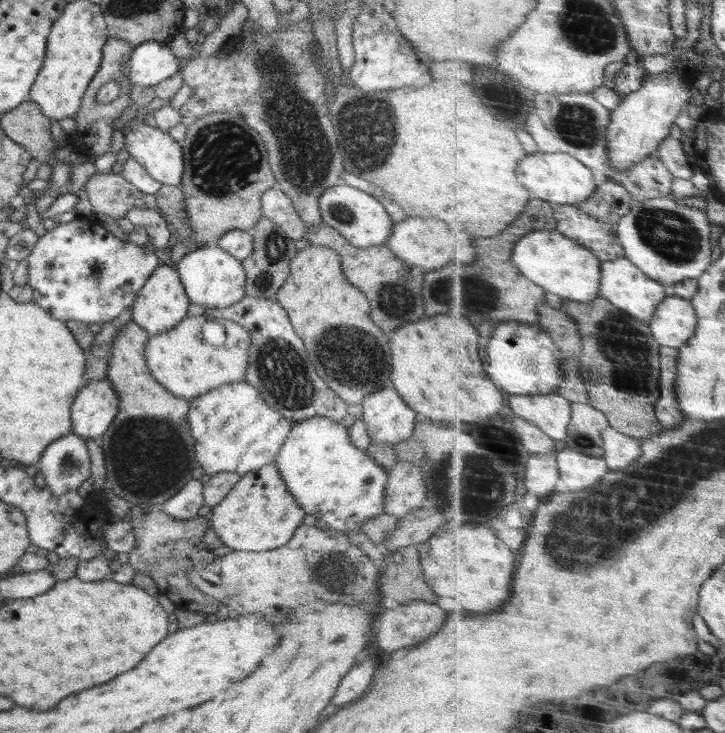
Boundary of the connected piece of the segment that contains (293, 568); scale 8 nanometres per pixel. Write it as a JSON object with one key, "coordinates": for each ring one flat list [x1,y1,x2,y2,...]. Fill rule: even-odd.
{"coordinates":[[302,523,296,528,292,538,280,548,260,552,236,550,215,559,204,567,220,577,220,585,213,585,201,578,202,566,197,564,189,570,188,580,192,581,202,592,217,598,219,602,234,610,236,614,274,614,276,610,294,610,298,606,314,604,315,600,322,600,322,608,326,602,358,603,361,607,366,604,372,606,380,599,378,587,374,591,374,582,378,580,380,569,374,561,358,546,350,543,345,532,328,527,320,530,315,526]]}

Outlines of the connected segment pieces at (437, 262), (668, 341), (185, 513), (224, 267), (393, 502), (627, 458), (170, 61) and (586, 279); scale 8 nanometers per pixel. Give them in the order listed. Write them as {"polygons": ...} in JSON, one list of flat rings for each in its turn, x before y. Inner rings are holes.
{"polygons":[[[407,218,393,224,390,236,386,239,386,247,400,260,414,266,419,266,425,271,433,271,436,268,446,266,448,262,468,262,476,260,478,252,468,236,468,232,450,232,444,228,444,222,422,220,422,218],[440,224,440,226,438,226]],[[675,294,658,307,650,325,662,345,681,349,696,336,699,325,697,307,691,299]],[[192,479,172,498,166,500,160,508,171,517,180,520,190,520,198,516,199,509,205,506,204,501,202,482]],[[201,247,184,254,177,262,177,271,184,285,186,296,192,304,201,304,207,308,226,308,241,301,245,293,246,271,237,258,230,256,222,248]],[[398,460,388,471,383,512,400,518,427,505,426,484,418,465]],[[611,426,602,432,602,438,604,438,604,457,609,462,611,471,632,466,645,453,643,439,630,436]],[[155,41,134,46,129,60,129,80,154,88,159,82,179,72,178,59,170,49,168,43]],[[558,229,535,230,527,234,513,254,513,264,524,276,565,300,590,302,601,296,604,261]]]}

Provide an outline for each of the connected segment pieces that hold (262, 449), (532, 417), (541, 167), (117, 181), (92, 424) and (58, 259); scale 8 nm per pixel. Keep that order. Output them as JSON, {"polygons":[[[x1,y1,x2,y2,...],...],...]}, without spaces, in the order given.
{"polygons":[[[245,380,219,386,191,399,187,419,191,437,194,439,196,461,210,477,217,473,235,473,242,476,274,462,293,425,291,420,284,418,280,412,272,410,266,401,260,398,258,390,246,384]],[[561,393,543,395,511,394,509,403,520,416,536,423,556,440,566,440,573,424,573,402]],[[540,151,534,156,528,156,518,170,518,178,524,182,526,188,532,190,536,198,550,200,556,206,585,203,597,192,600,185,596,182,592,169,585,162,568,153]],[[96,171,84,187,93,210,116,219,124,216,131,208,157,209,155,195,140,192,120,173,102,174]],[[107,377,86,383,71,406,72,433,99,440,114,422,118,405,119,396]],[[90,216,70,222,50,224,46,234,37,240,36,246,27,256,28,282,33,292,33,302,39,304,50,316,61,321,104,324,116,318,133,305,138,291,154,269,163,263,161,254,150,252,145,247,122,241]]]}

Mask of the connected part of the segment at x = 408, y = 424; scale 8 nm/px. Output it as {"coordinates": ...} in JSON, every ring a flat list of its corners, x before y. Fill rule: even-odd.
{"coordinates":[[391,385,371,392,361,405,362,420,373,444,394,446,411,437,418,414]]}

